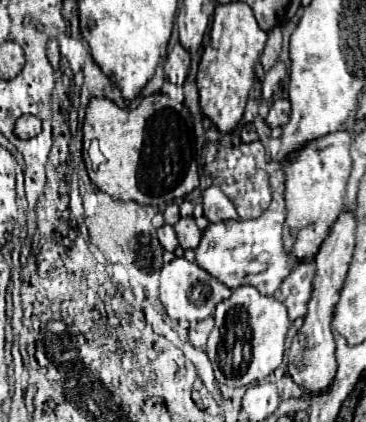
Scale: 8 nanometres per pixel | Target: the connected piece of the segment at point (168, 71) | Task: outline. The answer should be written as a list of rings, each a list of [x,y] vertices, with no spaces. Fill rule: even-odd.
[[[177,43],[165,61],[165,77],[173,85],[181,85],[189,71],[189,53]]]

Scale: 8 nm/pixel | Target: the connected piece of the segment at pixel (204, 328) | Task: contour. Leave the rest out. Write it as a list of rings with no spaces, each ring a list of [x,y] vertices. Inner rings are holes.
[[[207,317],[207,319],[197,321],[195,325],[191,325],[189,327],[189,341],[191,341],[191,345],[203,349],[205,343],[207,343],[207,335],[209,335],[211,329],[213,329],[213,317]]]

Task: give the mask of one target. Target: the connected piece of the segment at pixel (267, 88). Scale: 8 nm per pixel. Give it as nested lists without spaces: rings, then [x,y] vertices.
[[[277,61],[267,73],[265,73],[265,79],[263,79],[263,101],[271,101],[273,99],[273,91],[275,87],[281,83],[281,79],[285,77],[285,65],[281,61]]]

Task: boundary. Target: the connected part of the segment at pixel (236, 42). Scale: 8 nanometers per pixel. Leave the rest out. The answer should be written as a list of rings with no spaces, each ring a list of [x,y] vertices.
[[[233,1],[215,7],[215,17],[209,37],[211,37],[211,47],[203,51],[197,73],[201,109],[221,133],[229,133],[239,123],[245,111],[249,89],[255,81],[255,63],[263,53],[267,33],[257,25],[255,15],[247,3]]]

